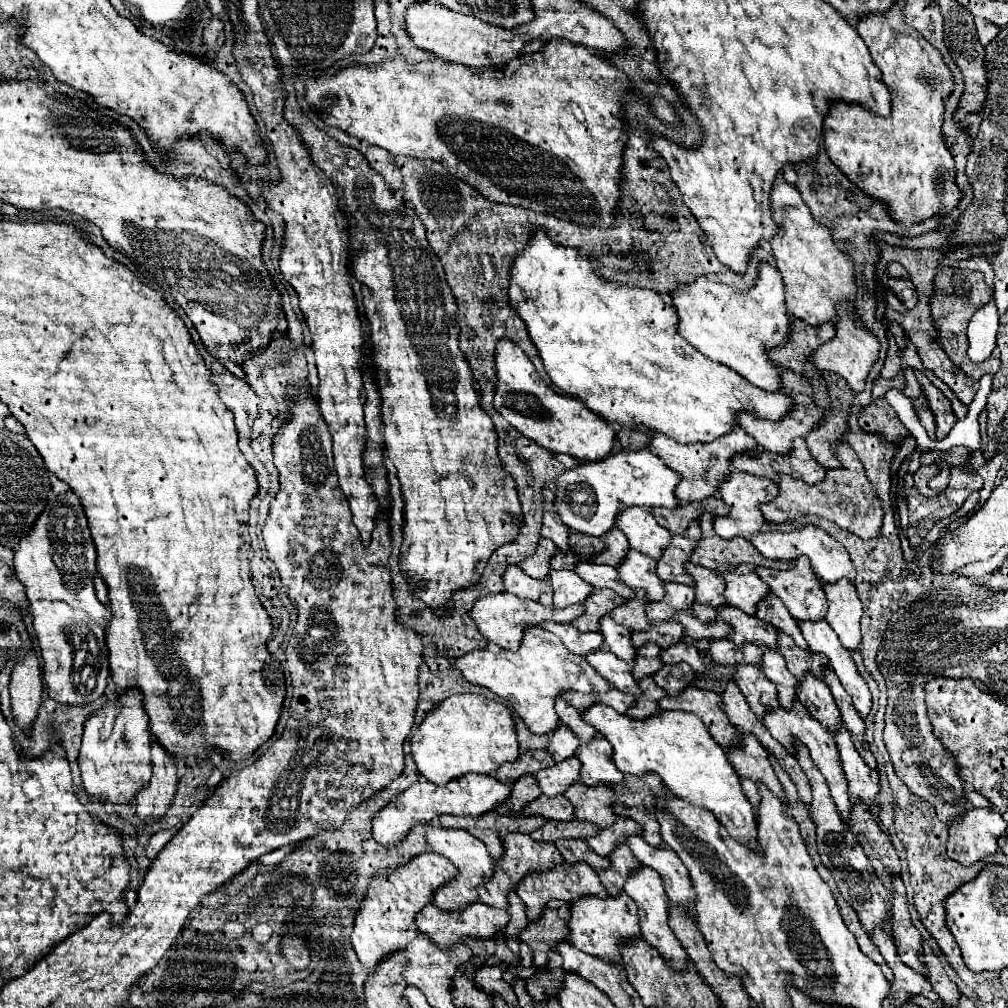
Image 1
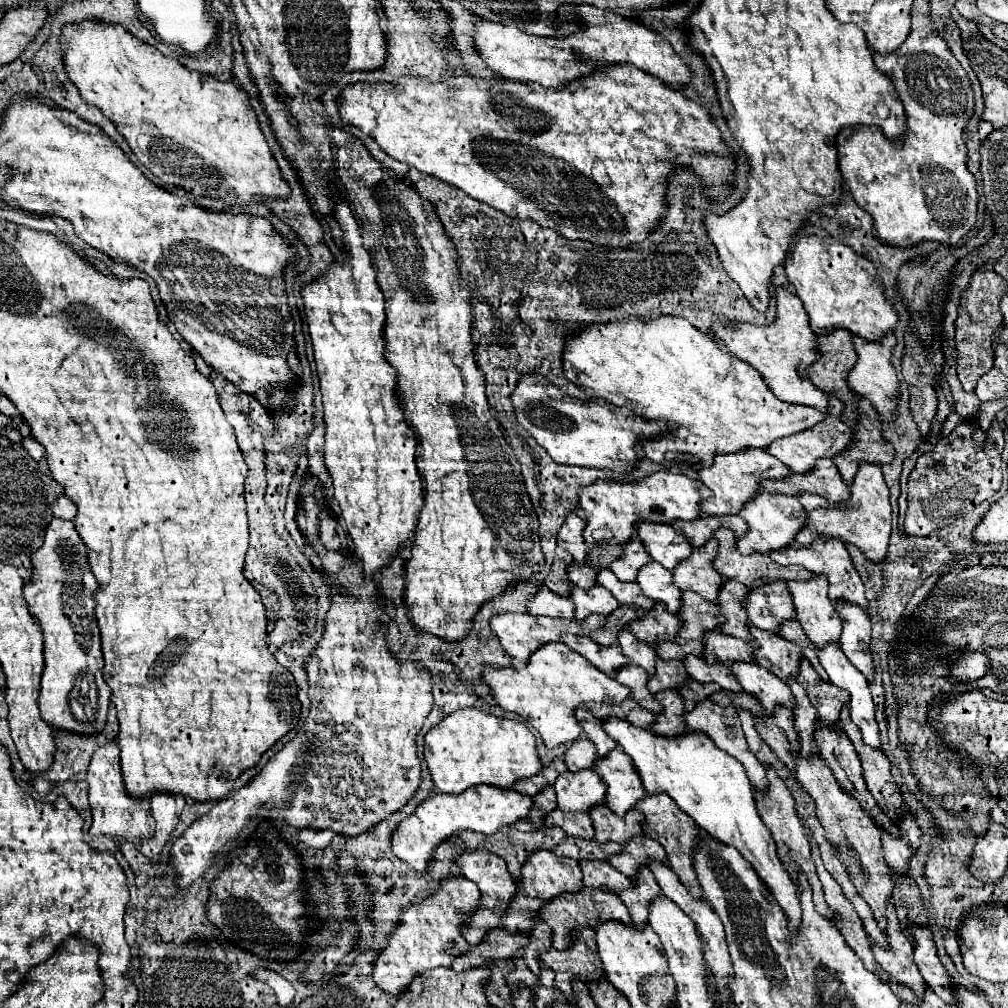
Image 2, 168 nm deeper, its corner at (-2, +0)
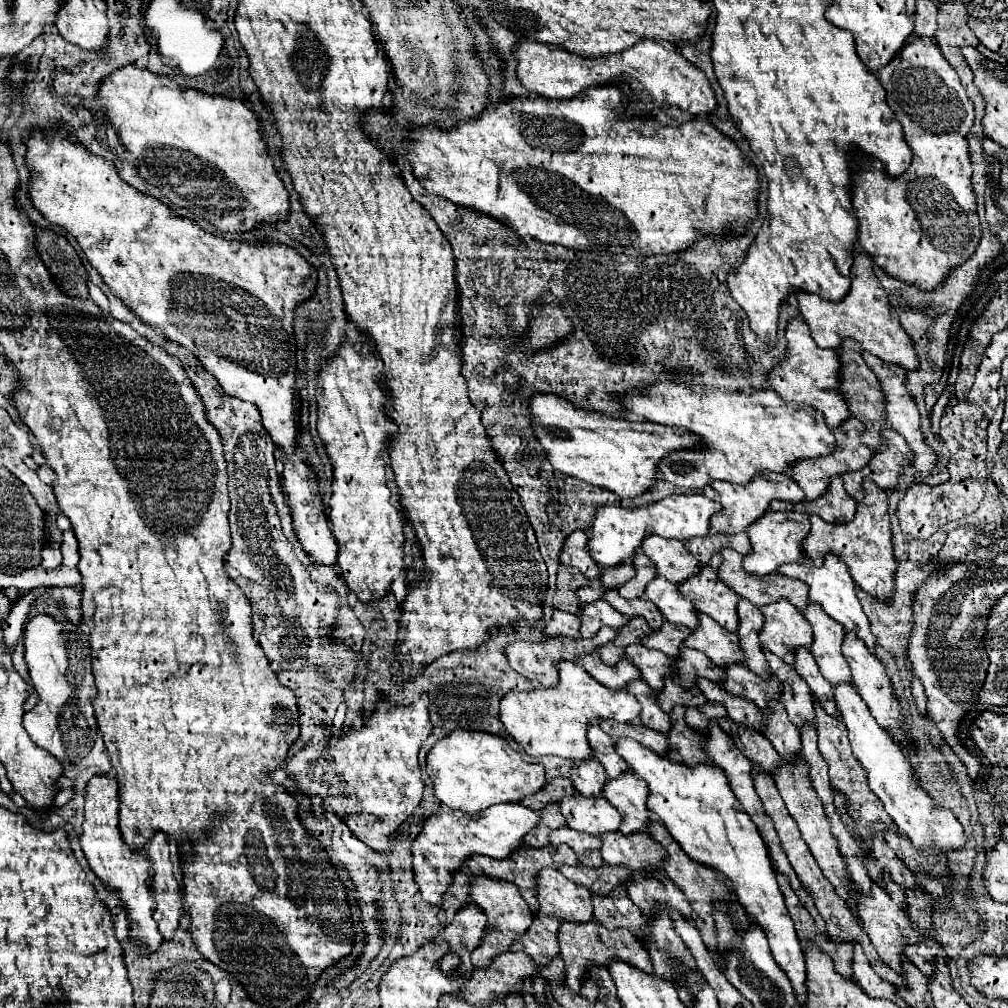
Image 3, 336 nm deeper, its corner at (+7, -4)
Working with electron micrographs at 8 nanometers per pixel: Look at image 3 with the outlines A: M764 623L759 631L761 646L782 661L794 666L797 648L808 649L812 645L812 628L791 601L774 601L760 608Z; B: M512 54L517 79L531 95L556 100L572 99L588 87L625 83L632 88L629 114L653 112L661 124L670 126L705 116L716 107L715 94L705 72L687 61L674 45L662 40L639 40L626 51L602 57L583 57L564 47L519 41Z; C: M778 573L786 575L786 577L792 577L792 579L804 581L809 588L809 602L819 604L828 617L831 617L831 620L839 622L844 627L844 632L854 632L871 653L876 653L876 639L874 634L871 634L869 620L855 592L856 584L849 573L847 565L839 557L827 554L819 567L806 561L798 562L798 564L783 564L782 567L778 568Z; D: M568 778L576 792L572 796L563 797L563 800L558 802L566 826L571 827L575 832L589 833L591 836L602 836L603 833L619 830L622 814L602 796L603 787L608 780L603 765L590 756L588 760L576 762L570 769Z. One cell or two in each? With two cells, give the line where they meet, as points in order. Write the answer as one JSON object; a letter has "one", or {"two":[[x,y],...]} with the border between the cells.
{"A":"one","B":"one","C":"one","D":{"two":[[575,792],[580,792],[587,796],[601,796]]}}

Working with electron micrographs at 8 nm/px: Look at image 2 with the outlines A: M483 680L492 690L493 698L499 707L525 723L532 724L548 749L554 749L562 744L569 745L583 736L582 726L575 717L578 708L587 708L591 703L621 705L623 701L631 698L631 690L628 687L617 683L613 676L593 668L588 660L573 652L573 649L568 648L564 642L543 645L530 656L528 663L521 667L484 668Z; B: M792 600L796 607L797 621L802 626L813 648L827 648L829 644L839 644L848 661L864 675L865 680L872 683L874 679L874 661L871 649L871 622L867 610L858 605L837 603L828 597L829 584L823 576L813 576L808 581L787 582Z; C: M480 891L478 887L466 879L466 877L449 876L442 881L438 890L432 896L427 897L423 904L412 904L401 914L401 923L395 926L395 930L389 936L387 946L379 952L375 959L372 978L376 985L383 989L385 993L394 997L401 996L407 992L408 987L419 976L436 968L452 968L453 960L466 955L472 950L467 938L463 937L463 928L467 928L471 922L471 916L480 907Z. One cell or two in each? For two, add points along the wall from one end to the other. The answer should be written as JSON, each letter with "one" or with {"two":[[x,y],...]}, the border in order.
{"A":"one","B":{"two":[[835,604],[835,610],[841,618],[842,625],[839,643]]},"C":"one"}

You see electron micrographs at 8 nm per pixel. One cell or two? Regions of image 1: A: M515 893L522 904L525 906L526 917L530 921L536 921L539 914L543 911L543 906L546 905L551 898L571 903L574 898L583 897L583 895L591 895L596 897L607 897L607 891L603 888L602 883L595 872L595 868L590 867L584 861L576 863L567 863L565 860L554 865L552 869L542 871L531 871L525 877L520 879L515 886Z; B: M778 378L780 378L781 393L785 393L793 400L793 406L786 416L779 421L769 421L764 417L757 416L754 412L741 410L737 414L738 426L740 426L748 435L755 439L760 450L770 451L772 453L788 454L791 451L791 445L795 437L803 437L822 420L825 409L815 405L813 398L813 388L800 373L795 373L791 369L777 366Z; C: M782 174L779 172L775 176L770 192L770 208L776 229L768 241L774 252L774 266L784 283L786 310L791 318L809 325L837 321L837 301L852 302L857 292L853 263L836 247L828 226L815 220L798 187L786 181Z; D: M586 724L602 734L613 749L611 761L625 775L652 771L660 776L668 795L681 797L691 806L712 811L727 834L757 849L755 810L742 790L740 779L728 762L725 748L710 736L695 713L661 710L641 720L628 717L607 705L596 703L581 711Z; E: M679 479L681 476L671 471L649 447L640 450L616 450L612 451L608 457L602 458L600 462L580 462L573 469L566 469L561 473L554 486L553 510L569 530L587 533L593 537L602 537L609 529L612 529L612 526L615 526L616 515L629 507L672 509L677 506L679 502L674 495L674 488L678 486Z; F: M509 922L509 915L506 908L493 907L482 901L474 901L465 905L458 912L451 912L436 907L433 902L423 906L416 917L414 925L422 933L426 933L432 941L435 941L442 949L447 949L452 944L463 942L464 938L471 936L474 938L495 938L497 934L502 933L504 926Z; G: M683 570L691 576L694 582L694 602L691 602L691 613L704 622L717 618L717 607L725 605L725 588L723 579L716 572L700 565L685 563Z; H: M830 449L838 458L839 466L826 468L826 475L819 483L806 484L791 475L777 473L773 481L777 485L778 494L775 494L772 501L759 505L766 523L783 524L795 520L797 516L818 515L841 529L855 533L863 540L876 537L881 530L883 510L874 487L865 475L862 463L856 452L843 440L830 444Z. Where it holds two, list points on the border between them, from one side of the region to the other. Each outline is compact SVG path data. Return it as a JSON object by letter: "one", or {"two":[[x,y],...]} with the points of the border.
{"A":"one","B":"one","C":"one","D":"one","E":"one","F":"one","G":"one","H":"one"}

